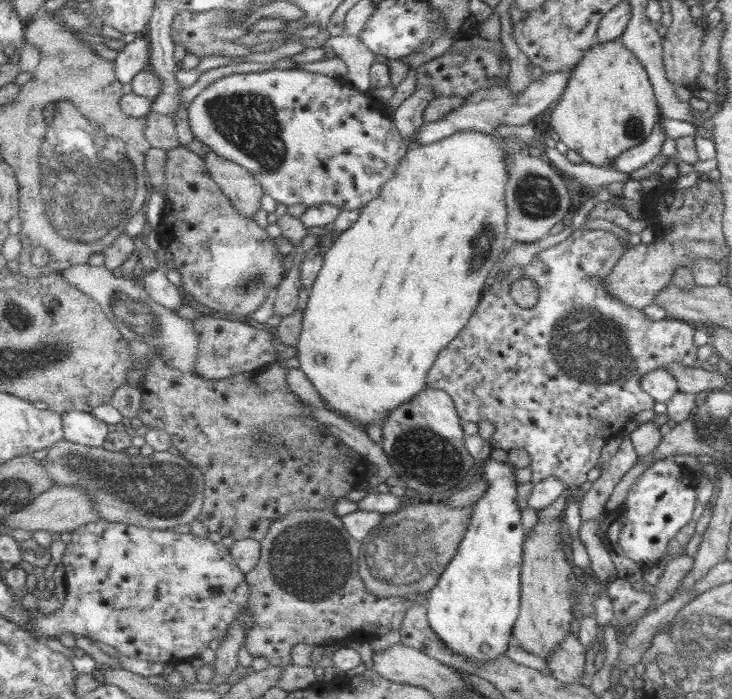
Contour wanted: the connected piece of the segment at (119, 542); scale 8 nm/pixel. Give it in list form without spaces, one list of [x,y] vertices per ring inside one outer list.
[[[101,519],[80,526],[66,544],[62,562],[68,593],[65,604],[51,614],[33,610],[29,632],[49,637],[64,632],[81,634],[112,646],[121,655],[152,662],[178,663],[209,650],[209,642],[223,642],[230,624],[248,610],[250,586],[236,564],[231,548],[187,529],[159,530]]]

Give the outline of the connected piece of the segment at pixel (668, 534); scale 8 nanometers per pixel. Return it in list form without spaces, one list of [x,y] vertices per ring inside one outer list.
[[[671,458],[655,461],[630,485],[623,502],[627,511],[625,511],[625,521],[623,521],[621,529],[619,529],[617,546],[623,550],[623,554],[629,560],[632,560],[642,572],[660,563],[660,559],[667,548],[667,543],[674,538],[679,528],[685,526],[692,518],[692,510],[698,504],[693,485],[694,479],[691,476],[691,472],[687,468],[674,463]]]

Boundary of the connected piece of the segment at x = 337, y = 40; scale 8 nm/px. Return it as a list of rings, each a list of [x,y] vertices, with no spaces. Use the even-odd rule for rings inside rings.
[[[342,34],[329,36],[326,44],[341,58],[348,68],[344,80],[351,82],[359,91],[370,92],[370,70],[375,62],[375,55],[361,37]]]

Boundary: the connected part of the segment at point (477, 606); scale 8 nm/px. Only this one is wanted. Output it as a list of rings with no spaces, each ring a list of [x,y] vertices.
[[[487,459],[480,475],[487,481],[487,490],[472,506],[470,524],[456,549],[453,561],[441,575],[438,583],[428,592],[428,621],[440,639],[456,654],[476,659],[476,662],[496,658],[505,652],[507,640],[514,628],[520,605],[520,566],[525,531],[519,522],[520,512],[515,504],[513,466],[509,463]]]

